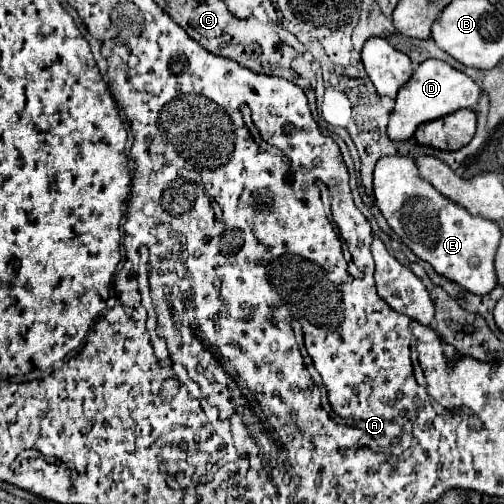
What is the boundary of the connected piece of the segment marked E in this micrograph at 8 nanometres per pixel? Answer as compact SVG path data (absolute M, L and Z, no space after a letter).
M395 155L395 157L383 157L381 161L377 161L373 191L375 191L377 205L383 213L383 217L387 219L389 227L399 235L399 239L419 259L431 263L437 273L445 275L447 279L459 283L463 289L469 289L471 293L477 293L477 295L487 295L489 291L493 291L497 287L497 277L495 277L495 267L493 267L495 249L497 249L499 239L501 239L501 229L497 223L469 215L467 209L463 209L461 205L443 197L441 193L437 193L429 183L419 181L417 169L415 169L411 157Z

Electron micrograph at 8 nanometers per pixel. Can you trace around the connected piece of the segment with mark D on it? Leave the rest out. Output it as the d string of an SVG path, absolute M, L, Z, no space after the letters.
M427 59L413 71L411 79L399 89L387 133L393 141L411 139L415 129L421 123L445 117L445 115L455 113L459 109L473 109L475 111L479 97L481 97L481 87L471 77L467 77L465 73L453 69L445 61Z

